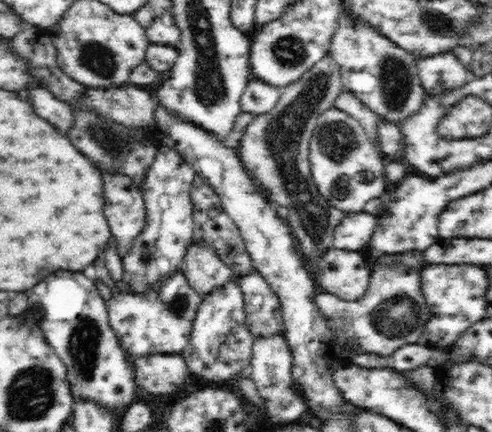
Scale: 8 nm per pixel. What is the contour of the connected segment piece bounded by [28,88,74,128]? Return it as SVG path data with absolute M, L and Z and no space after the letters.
M36 88L36 92L28 92L28 100L32 100L36 114L44 116L44 120L48 120L50 124L54 124L58 128L72 126L72 122L74 122L72 109L61 100L52 98L52 92L48 92L46 88Z

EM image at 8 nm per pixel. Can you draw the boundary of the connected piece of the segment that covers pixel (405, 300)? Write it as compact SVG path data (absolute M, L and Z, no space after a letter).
M376 263L365 293L350 303L335 294L318 294L316 301L319 308L326 313L330 327L335 331L336 353L344 343L356 343L362 349L362 354L385 357L405 344L416 344L423 340L422 330L430 318L430 308L421 293L422 267L405 268L403 264L385 266Z

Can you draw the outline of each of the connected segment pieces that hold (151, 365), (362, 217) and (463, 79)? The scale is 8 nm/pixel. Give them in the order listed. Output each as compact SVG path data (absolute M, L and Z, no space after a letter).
M152 354L134 357L133 375L137 386L150 394L168 396L184 384L190 369L181 354Z
M365 211L346 214L335 228L333 247L343 251L365 252L376 225L375 214Z
M450 50L437 56L418 56L416 65L426 95L462 87L473 77L471 70Z

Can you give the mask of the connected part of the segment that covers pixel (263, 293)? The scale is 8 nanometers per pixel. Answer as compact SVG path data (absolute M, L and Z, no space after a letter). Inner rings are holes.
M256 270L240 275L244 295L245 321L253 338L284 334L283 311L279 296Z

